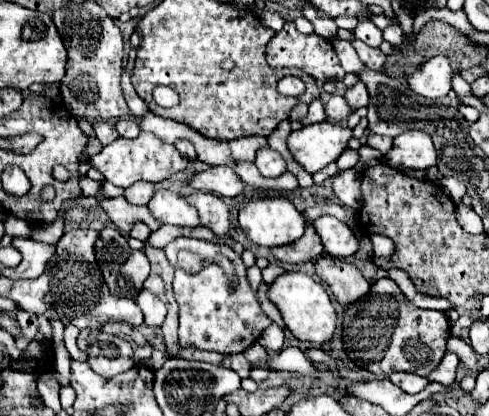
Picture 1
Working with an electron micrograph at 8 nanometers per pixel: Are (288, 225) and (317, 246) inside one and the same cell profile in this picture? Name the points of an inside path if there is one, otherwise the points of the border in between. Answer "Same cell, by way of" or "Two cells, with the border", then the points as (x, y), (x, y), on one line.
Two cells, with the border (271, 248), (282, 247), (283, 245), (293, 243), (293, 241), (300, 239), (303, 236), (303, 233), (305, 232), (306, 221)

